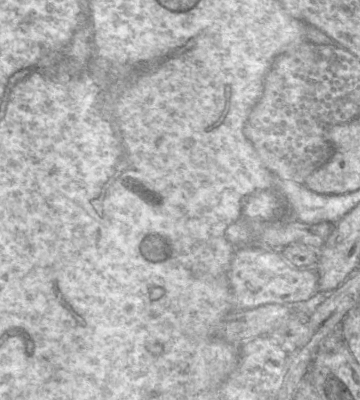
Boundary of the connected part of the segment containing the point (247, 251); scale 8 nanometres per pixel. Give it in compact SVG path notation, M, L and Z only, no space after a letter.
M257 247L236 249L229 269L231 310L254 309L267 304L293 304L319 294L316 270L294 267L283 258L280 250Z

